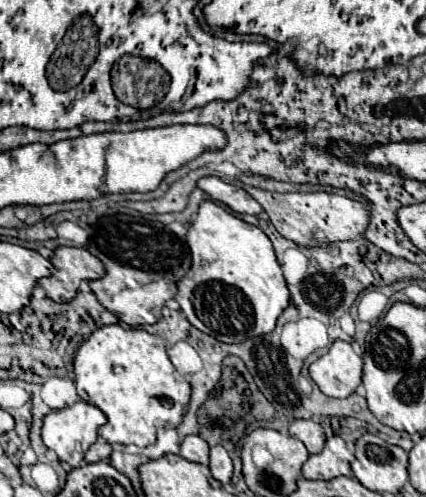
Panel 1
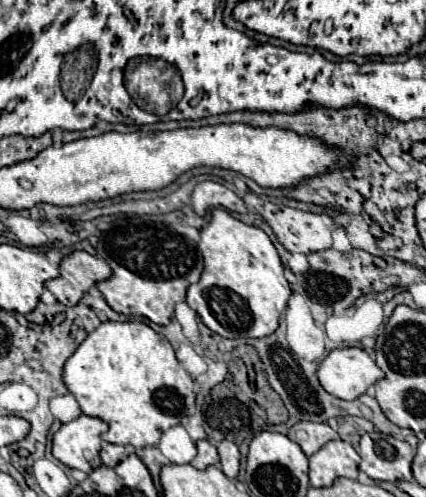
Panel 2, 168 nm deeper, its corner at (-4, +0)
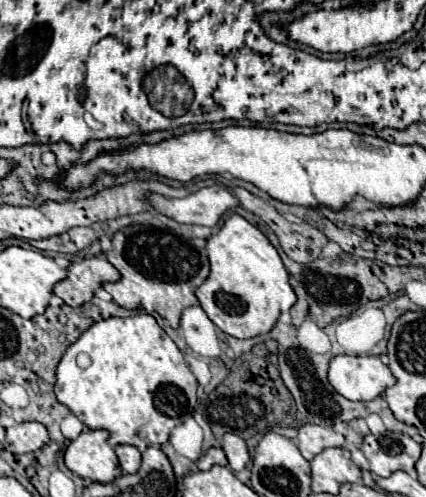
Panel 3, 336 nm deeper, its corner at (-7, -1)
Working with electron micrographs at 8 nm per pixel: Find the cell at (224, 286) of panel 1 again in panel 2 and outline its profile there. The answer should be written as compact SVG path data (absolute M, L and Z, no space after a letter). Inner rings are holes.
M215 208L209 224L201 228L197 246L203 254L205 268L199 282L189 286L187 304L199 314L201 322L223 338L265 338L273 334L291 296L291 288L269 236L257 226L239 222L227 210Z

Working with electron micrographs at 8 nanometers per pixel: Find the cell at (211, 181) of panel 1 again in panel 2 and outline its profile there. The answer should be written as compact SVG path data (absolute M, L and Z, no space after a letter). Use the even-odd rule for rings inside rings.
M205 180L195 186L191 196L191 206L199 216L205 214L209 208L223 208L223 206L229 212L239 212L239 214L247 212L245 202L233 190L211 180Z

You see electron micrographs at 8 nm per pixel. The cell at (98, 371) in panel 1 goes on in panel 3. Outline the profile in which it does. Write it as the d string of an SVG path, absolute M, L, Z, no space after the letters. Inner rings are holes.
M138 313L130 317L108 317L100 323L94 323L84 331L76 343L72 343L62 355L56 369L54 393L56 399L68 407L88 429L106 429L110 433L108 443L116 445L164 445L170 437L170 431L188 417L196 407L198 381L192 375L190 367L184 361L184 355L176 343L166 335L166 331L156 323L148 313ZM86 353L92 363L86 369L76 365L76 355Z

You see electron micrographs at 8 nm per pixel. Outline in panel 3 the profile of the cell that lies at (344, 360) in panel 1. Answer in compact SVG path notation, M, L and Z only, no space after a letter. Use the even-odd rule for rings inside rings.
M336 355L330 361L328 379L332 387L350 401L372 401L396 383L396 377L380 357L358 355Z

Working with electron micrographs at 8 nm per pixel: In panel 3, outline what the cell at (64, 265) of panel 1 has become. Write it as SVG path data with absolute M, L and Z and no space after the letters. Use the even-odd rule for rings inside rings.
M90 257L74 261L68 277L56 283L54 293L70 307L80 307L94 297L94 291L106 281L118 281L118 269L106 257Z

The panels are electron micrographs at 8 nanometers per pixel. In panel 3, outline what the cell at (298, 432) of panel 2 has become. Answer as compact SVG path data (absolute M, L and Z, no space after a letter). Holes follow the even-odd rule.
M306 423L298 429L296 445L298 445L300 453L304 455L304 459L312 461L326 447L344 447L344 437L334 433L330 427Z

